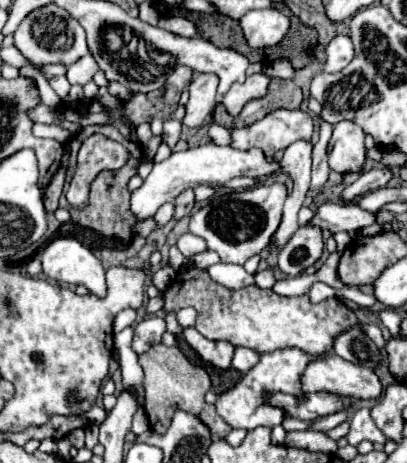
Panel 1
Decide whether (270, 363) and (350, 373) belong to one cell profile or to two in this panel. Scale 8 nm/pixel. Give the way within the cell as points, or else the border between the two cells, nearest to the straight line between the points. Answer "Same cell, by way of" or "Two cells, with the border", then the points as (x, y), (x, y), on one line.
Two cells, with the border (305, 393), (303, 391), (302, 380), (304, 372), (308, 367), (308, 364), (320, 360), (325, 360), (326, 358), (328, 358), (329, 353)

